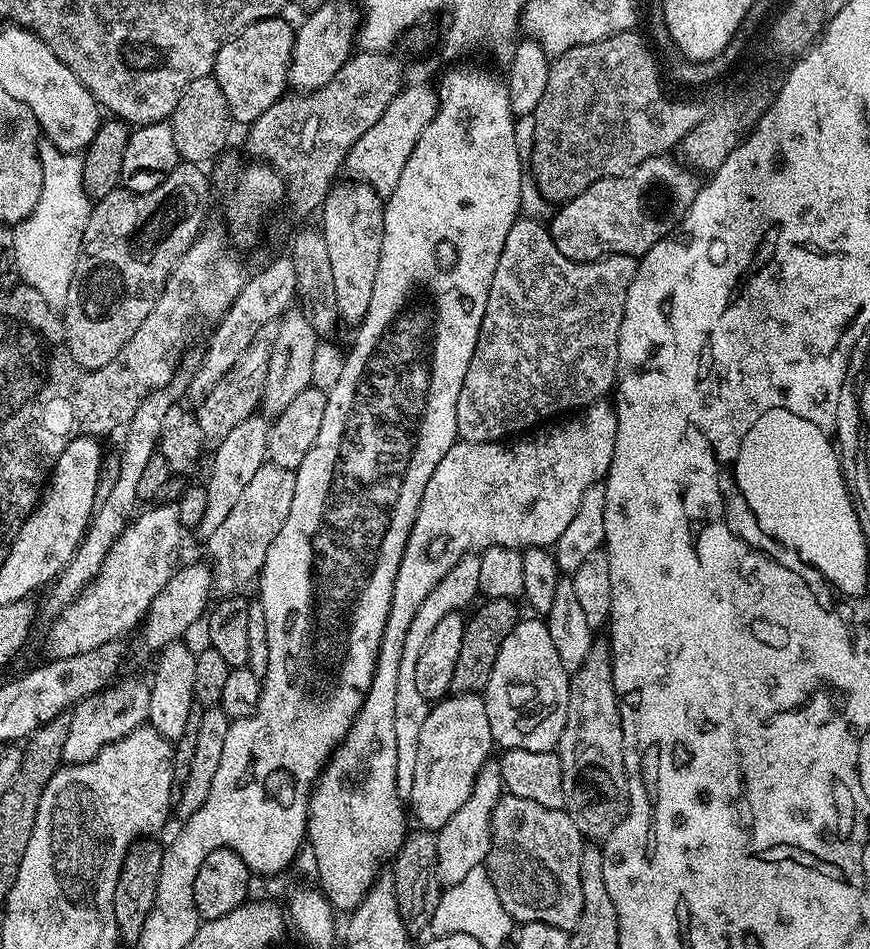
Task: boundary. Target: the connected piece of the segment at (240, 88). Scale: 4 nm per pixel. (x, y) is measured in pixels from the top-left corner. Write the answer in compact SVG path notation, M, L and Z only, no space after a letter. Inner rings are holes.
M272 16L268 20L259 20L246 26L239 34L232 36L220 47L216 55L214 75L218 86L222 86L222 94L226 94L226 106L233 121L238 125L253 124L274 102L278 102L285 95L288 83L288 67L291 64L291 54L294 50L295 31L293 25L288 25L284 18Z

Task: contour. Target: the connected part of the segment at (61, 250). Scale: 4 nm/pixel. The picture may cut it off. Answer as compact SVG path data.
M44 142L40 146L40 165L42 186L38 202L29 216L14 228L14 258L18 258L21 281L38 290L51 308L60 310L70 294L70 282L74 278L74 266L93 201L84 190L84 162L79 155L63 152Z

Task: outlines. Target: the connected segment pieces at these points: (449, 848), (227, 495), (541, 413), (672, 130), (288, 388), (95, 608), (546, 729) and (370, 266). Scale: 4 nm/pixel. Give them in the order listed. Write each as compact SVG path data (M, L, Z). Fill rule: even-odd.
M489 760L478 772L470 797L435 835L436 849L438 850L436 869L439 882L443 887L457 885L458 882L466 878L467 874L470 874L470 870L479 867L487 859L491 844L493 810L503 794L504 787L501 782L499 763Z
M253 414L250 418L238 422L238 426L234 426L234 430L230 430L230 434L226 434L226 438L222 438L215 445L216 453L212 456L212 470L206 481L208 489L206 514L202 514L202 522L194 529L195 535L200 535L201 541L208 541L210 534L214 534L218 526L222 526L223 520L230 515L230 510L234 510L235 504L238 503L246 482L251 482L255 472L266 462L270 424L267 419L265 421L263 419L265 419L263 415Z
M520 218L514 226L510 226L510 234L506 234L506 246L502 246L502 254L498 258L498 270L494 270L494 282L490 282L490 294L486 298L486 314L482 314L482 330L478 330L478 346L474 346L470 366L462 382L462 394L458 394L456 434L463 443L494 444L505 438L527 433L541 422L555 417L552 416L555 412L568 414L573 410L583 410L596 400L605 399L613 391L616 383L618 338L626 310L626 294L630 290L630 282L634 282L637 257L606 254L600 260L587 260L586 262L571 260L560 253L558 246L554 246L551 231L545 225L543 228L540 224L542 224L541 221L536 218Z
M629 30L582 46L574 46L551 61L546 90L534 118L530 180L548 202L559 206L602 178L625 176L652 156L671 153L702 118L702 111L688 100L671 100L660 89L661 69L649 41L639 31Z
M298 308L288 309L278 322L279 330L271 348L270 363L267 366L266 382L263 383L261 411L275 416L286 410L302 390L311 387L314 376L316 346L320 338L316 335L309 315ZM301 310L301 311L300 311Z
M164 503L145 507L148 509L144 513L141 511L129 520L118 542L110 548L110 554L106 554L95 580L60 609L53 619L57 620L48 628L49 657L63 658L98 650L106 642L124 638L136 623L137 627L147 617L154 598L158 598L158 592L166 586L178 564L176 551L182 535L178 510L175 503Z
M540 618L517 620L514 630L506 634L498 658L494 658L494 670L490 682L484 687L483 698L486 706L486 718L490 718L492 739L501 749L542 750L551 752L559 745L562 730L566 726L568 713L568 681L570 674L565 671L558 654L554 651L554 642L550 639L547 623Z
M363 182L337 183L322 205L322 233L330 258L331 277L337 298L337 314L344 324L359 326L370 306L370 290L374 290L374 274L378 274L378 258L382 250L382 198Z

